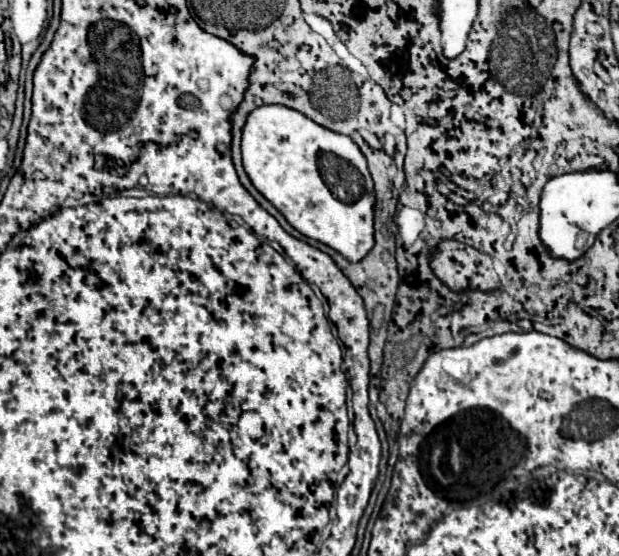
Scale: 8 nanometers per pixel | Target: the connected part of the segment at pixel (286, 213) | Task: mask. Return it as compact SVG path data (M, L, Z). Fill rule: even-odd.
M263 105L247 117L247 123L243 127L241 149L243 167L251 177L253 185L273 207L283 213L283 217L299 233L329 245L351 263L361 261L371 251L371 247L375 245L373 179L365 165L365 155L347 135L325 129L295 109L283 105Z

